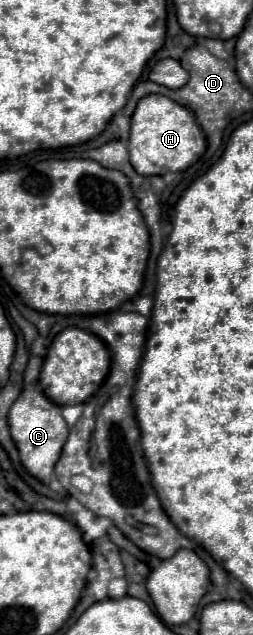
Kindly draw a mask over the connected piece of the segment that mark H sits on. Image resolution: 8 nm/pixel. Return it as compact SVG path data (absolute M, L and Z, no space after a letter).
M146 95L138 101L132 115L132 129L128 139L130 163L138 175L164 175L168 171L184 171L200 159L204 149L204 131L186 107L164 95Z

